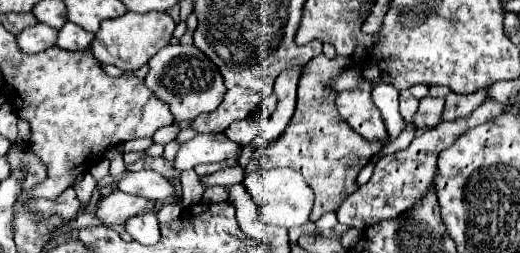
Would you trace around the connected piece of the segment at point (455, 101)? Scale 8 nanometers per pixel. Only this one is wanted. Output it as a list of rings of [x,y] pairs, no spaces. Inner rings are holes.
[[[481,88],[473,94],[453,94],[449,92],[445,96],[445,110],[443,120],[453,120],[459,116],[469,116],[481,102],[485,102],[489,88]]]

